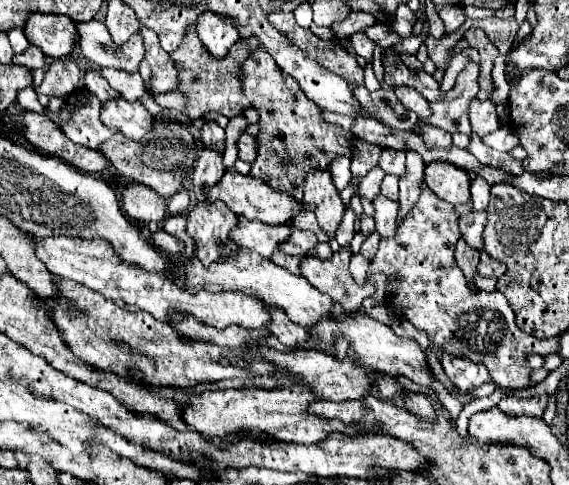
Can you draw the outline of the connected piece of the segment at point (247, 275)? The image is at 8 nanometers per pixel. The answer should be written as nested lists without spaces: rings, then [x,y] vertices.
[[[245,248],[219,262],[213,262],[209,268],[205,268],[197,258],[193,258],[189,266],[185,264],[181,266],[181,272],[185,274],[185,282],[189,282],[189,286],[197,286],[197,290],[213,290],[213,292],[233,290],[249,294],[253,298],[261,298],[261,302],[285,310],[289,320],[303,326],[305,330],[311,330],[325,316],[331,316],[333,310],[333,300],[329,300],[329,294],[321,294],[303,276],[295,276],[285,268],[273,264],[271,260],[261,258],[259,254]]]

